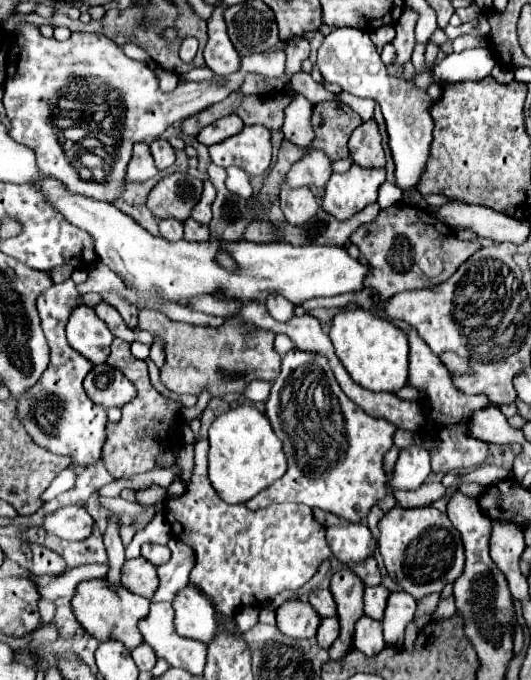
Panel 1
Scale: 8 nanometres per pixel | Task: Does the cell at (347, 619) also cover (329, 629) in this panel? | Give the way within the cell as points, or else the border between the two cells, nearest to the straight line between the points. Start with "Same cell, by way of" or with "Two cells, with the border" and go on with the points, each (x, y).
Two cells, with the border (328, 650), (333, 646), (333, 643), (337, 640), (337, 637), (339, 637), (340, 635), (340, 623), (339, 618), (336, 615)

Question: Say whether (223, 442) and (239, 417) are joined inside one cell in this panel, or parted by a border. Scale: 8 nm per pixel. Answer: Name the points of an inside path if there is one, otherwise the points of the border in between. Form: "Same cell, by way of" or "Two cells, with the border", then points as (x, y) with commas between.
Same cell, by way of (226, 433)

